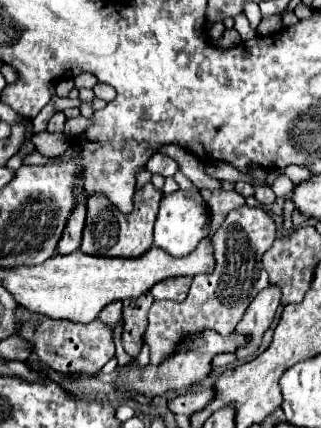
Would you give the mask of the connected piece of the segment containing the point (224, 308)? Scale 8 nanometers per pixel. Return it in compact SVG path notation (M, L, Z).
M244 204L232 210L218 232L210 236L216 260L214 272L194 276L188 298L182 304L170 300L156 300L152 304L148 312L148 326L142 336L144 344L150 348L150 364L162 364L162 360L172 356L190 334L214 330L222 336L228 336L234 332L254 296L268 286L268 274L262 266L262 256L274 240L276 226L262 208Z

